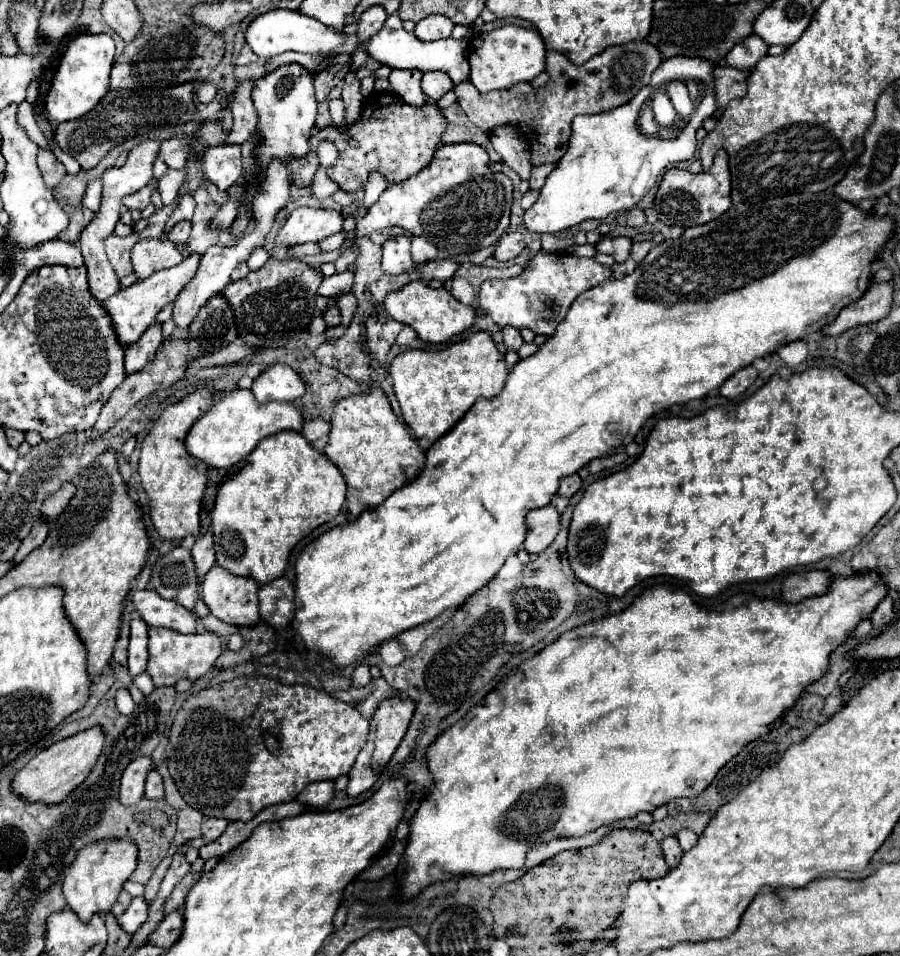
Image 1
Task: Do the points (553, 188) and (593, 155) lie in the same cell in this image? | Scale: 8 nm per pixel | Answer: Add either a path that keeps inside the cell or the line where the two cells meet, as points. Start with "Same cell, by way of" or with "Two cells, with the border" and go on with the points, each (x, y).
Same cell, by way of (588, 167)

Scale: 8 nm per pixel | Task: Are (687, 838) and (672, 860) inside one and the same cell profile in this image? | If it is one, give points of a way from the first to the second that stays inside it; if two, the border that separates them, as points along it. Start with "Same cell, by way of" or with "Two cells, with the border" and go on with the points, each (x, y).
Two cells, with the border (676, 836), (676, 839), (679, 841), (680, 847), (685, 852)

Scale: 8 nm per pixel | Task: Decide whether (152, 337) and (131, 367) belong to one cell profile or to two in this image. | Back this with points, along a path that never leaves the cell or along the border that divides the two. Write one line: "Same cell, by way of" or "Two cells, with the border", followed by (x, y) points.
Same cell, by way of (144, 340), (138, 361)

